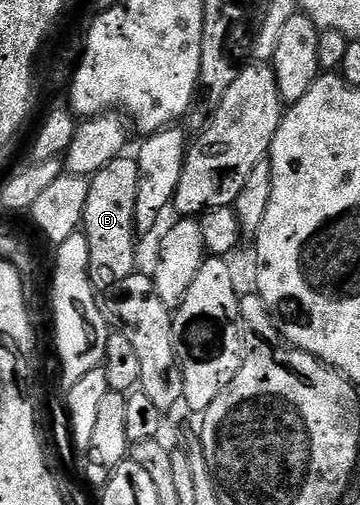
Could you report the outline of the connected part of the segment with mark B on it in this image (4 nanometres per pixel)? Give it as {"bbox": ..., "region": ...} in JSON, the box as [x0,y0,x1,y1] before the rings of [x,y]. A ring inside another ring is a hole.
{"bbox":[81,155,138,291],"region":[[[123,155],[89,178],[88,201],[84,203],[81,234],[88,243],[90,286],[96,291],[114,291],[121,280],[136,271],[134,265],[134,208],[138,186],[138,162]]]}

